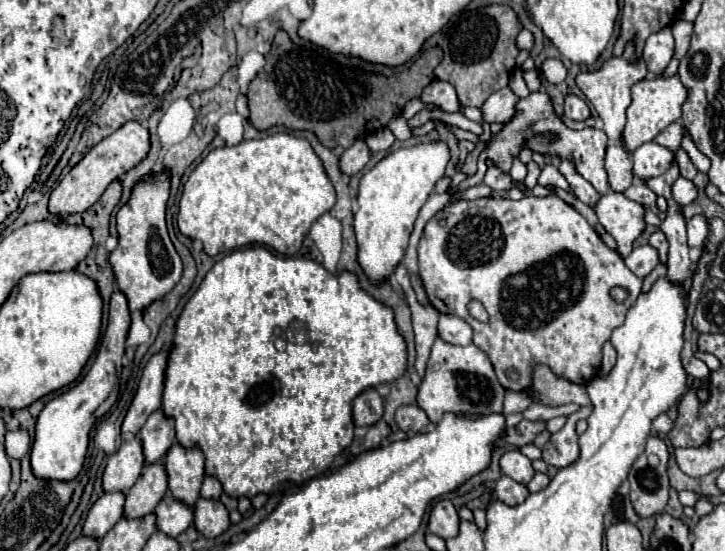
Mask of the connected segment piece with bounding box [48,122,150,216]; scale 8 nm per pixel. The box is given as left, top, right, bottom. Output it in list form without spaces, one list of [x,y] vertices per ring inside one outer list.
[[[126,122],[122,128],[118,128],[114,134],[98,142],[64,178],[62,182],[52,190],[48,212],[56,216],[64,214],[80,214],[88,210],[92,204],[98,202],[102,192],[108,188],[110,182],[124,176],[132,166],[136,166],[150,150],[150,134],[144,126],[138,122]]]

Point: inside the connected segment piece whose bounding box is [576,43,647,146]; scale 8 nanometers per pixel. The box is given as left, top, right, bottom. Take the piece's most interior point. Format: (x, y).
(608, 89)

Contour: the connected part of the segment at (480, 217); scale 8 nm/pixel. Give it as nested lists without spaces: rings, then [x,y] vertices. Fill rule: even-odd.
[[[558,196],[454,200],[428,220],[418,244],[418,262],[430,304],[442,314],[464,318],[472,326],[474,346],[488,354],[498,382],[504,390],[512,392],[530,390],[534,368],[540,364],[550,366],[564,380],[588,384],[600,370],[604,342],[610,340],[614,328],[624,324],[624,314],[636,302],[642,288],[642,280],[628,270],[624,258],[616,250],[610,250],[594,228]],[[614,286],[628,288],[630,296],[626,302],[620,304],[610,296]],[[472,298],[484,304],[490,316],[488,322],[478,322],[468,314],[466,304]],[[508,368],[520,372],[518,382],[506,376]]]

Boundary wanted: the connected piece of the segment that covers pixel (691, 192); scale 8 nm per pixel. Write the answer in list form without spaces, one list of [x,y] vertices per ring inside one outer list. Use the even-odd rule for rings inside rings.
[[[682,176],[672,184],[672,198],[676,198],[676,202],[680,204],[690,204],[696,198],[696,194],[698,194],[696,186]]]

